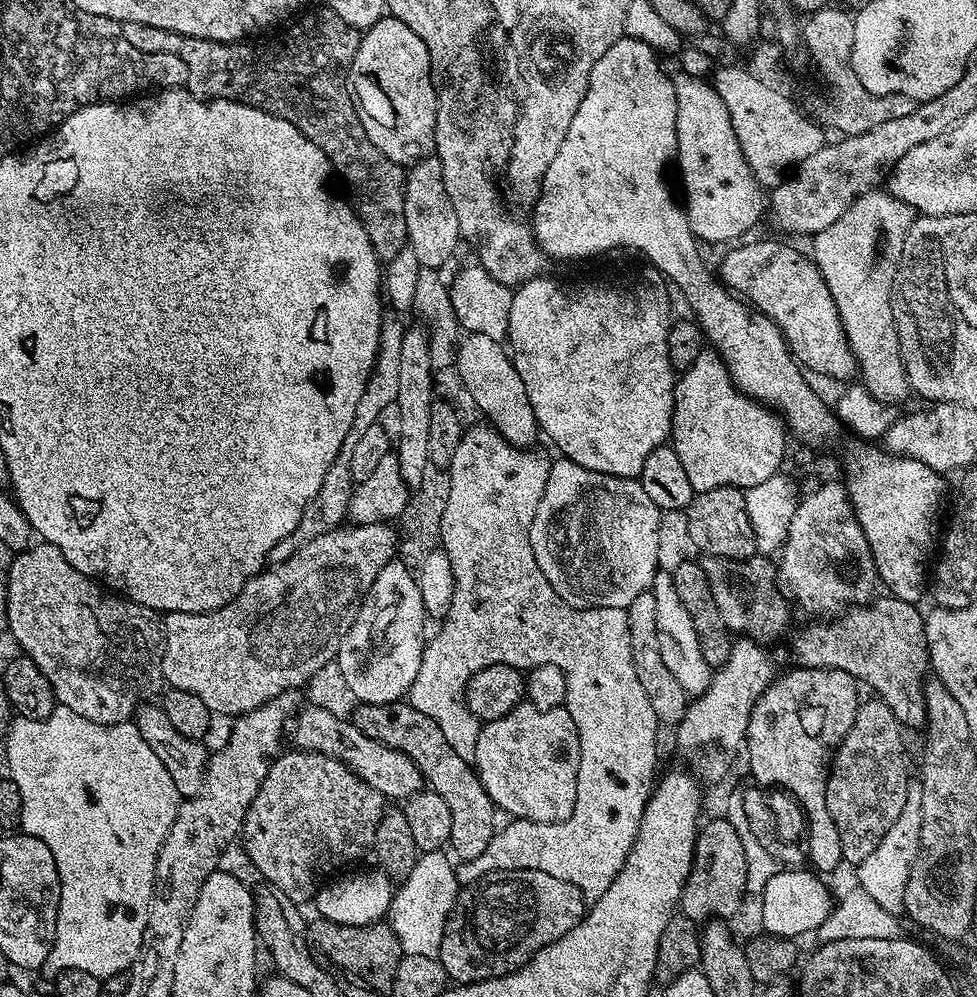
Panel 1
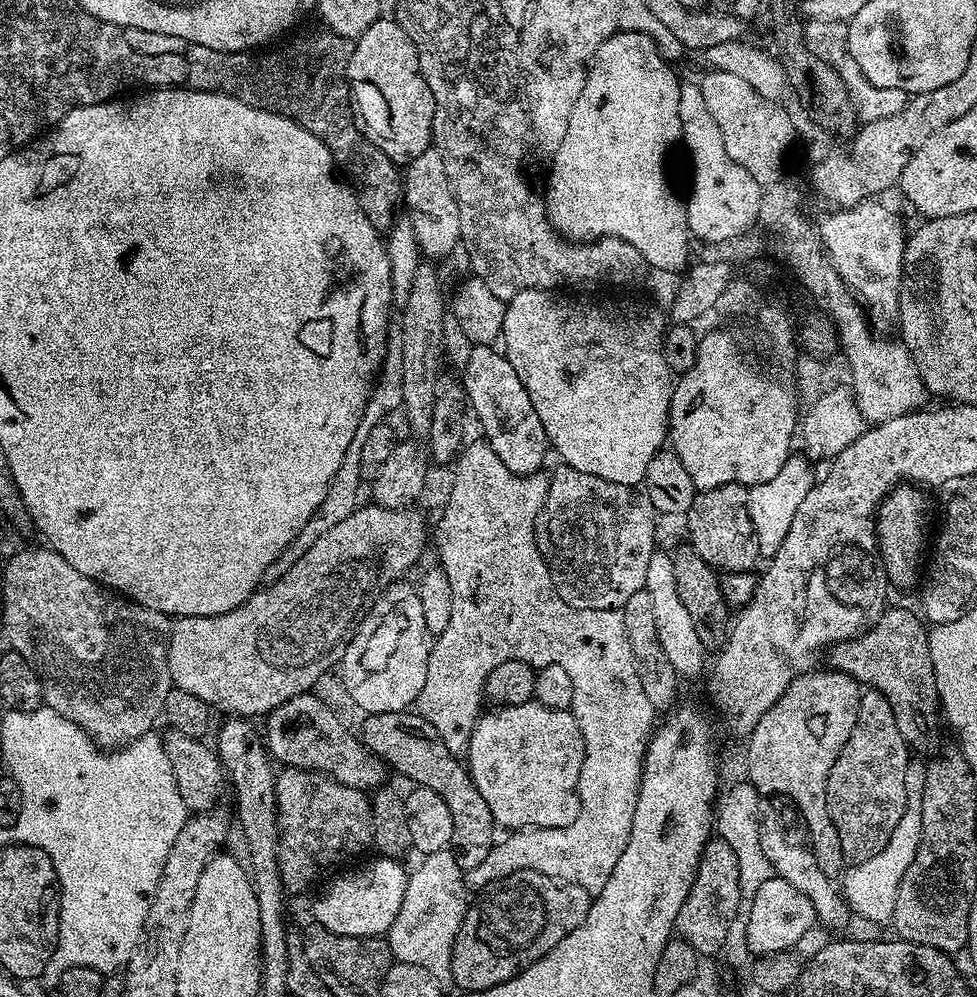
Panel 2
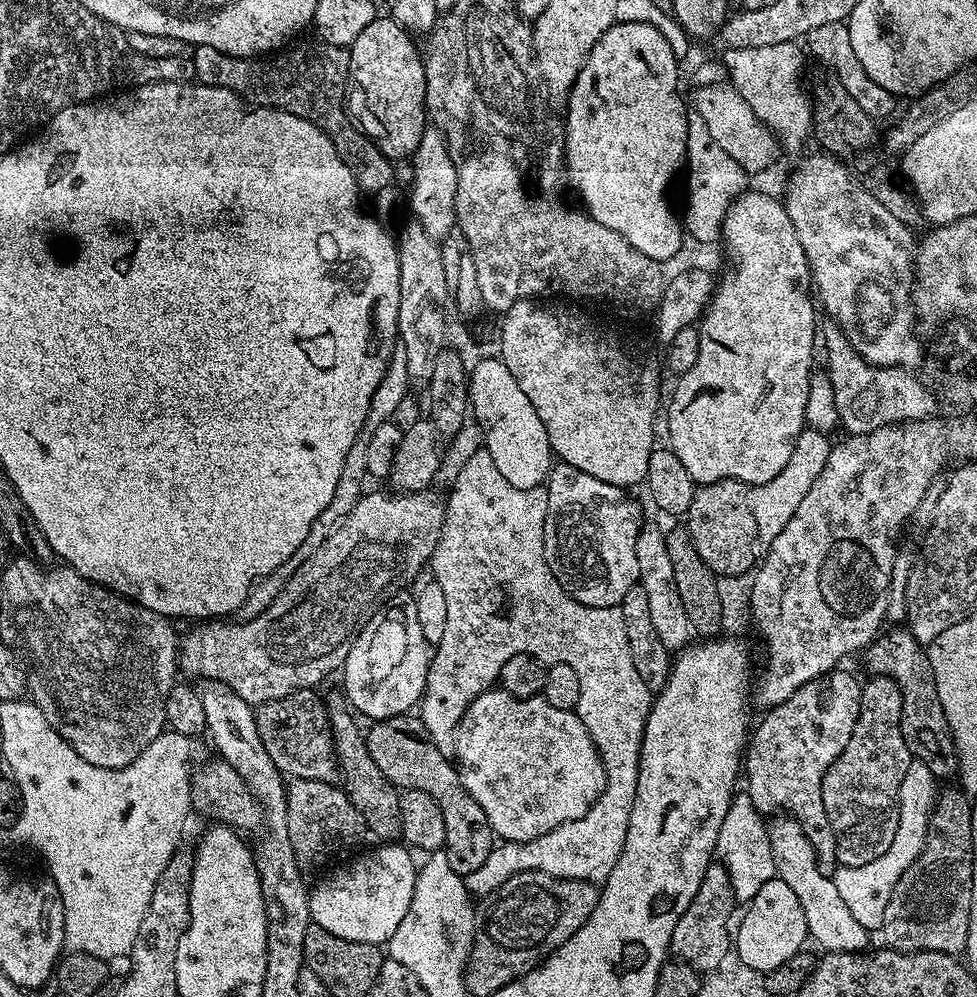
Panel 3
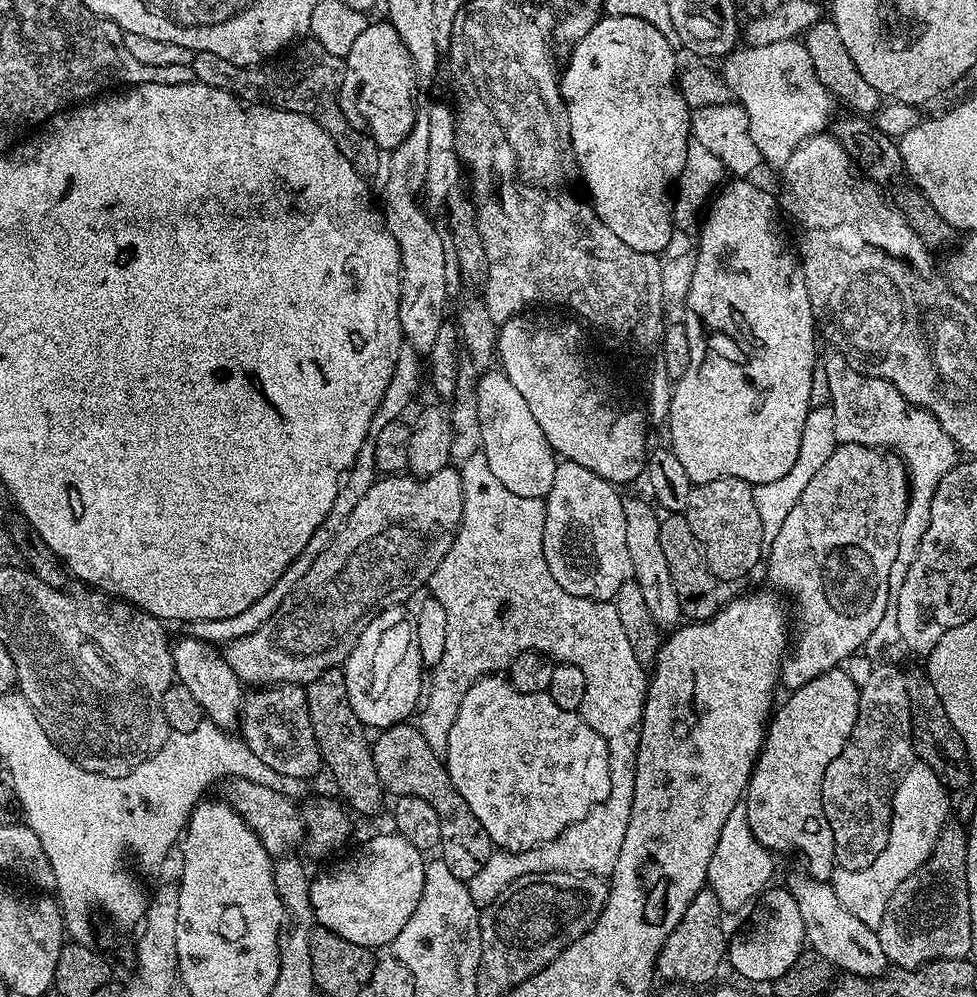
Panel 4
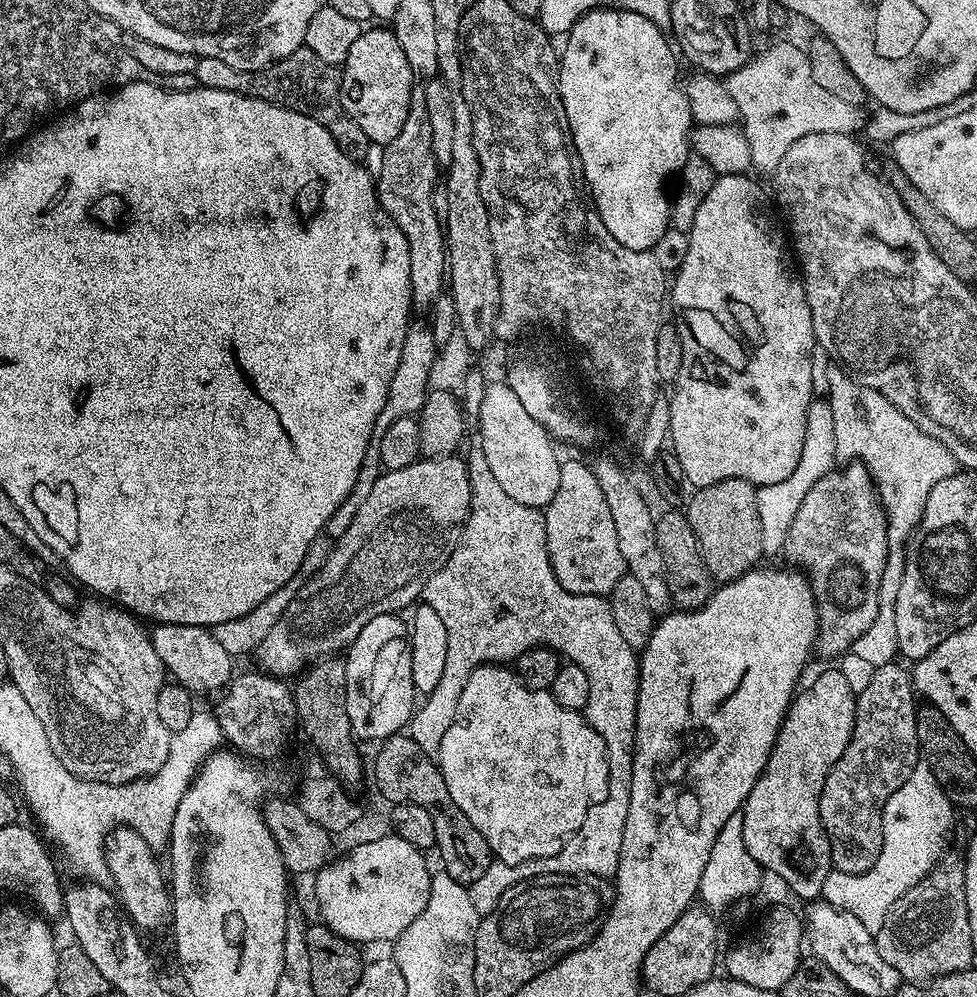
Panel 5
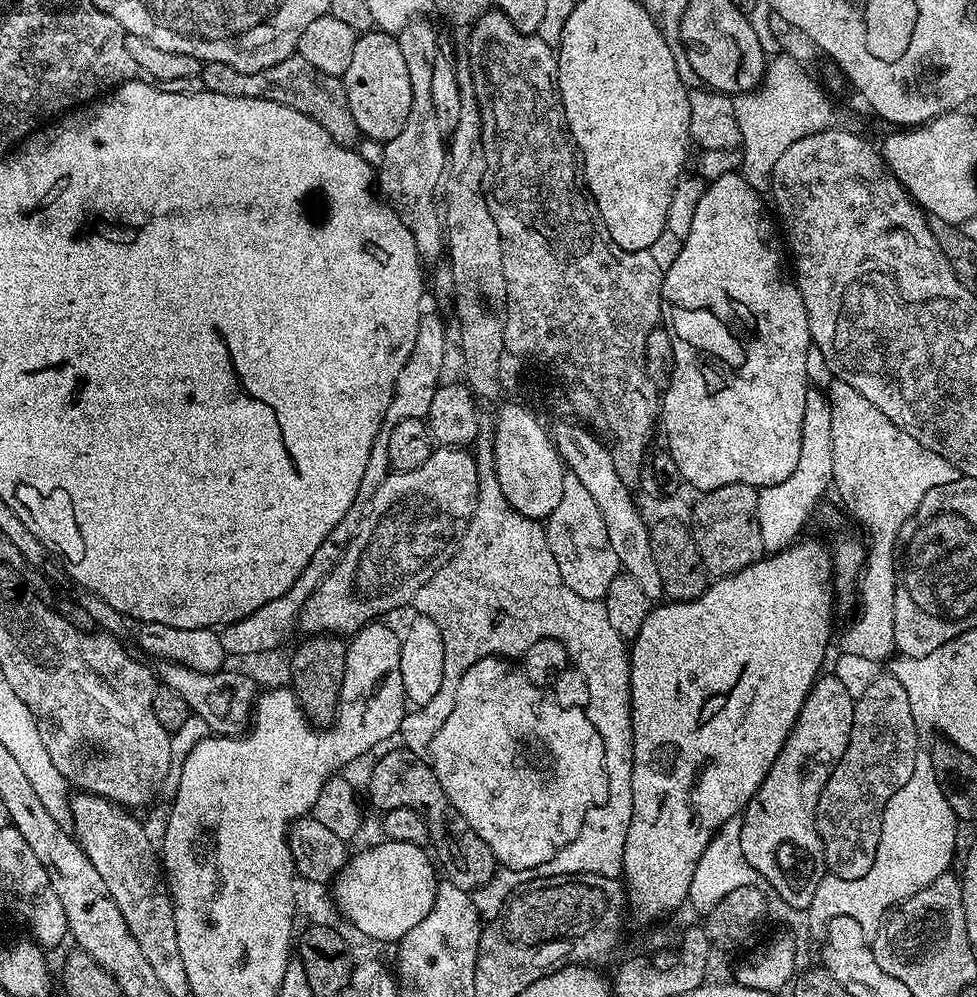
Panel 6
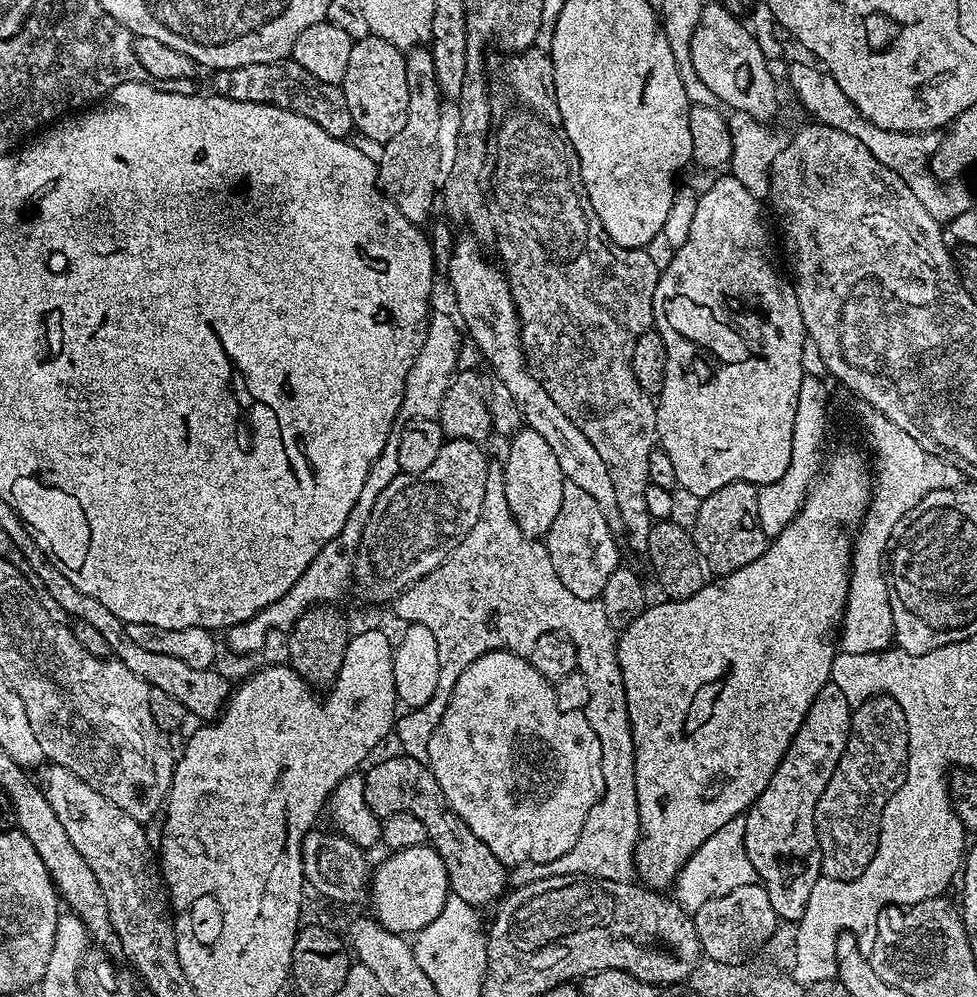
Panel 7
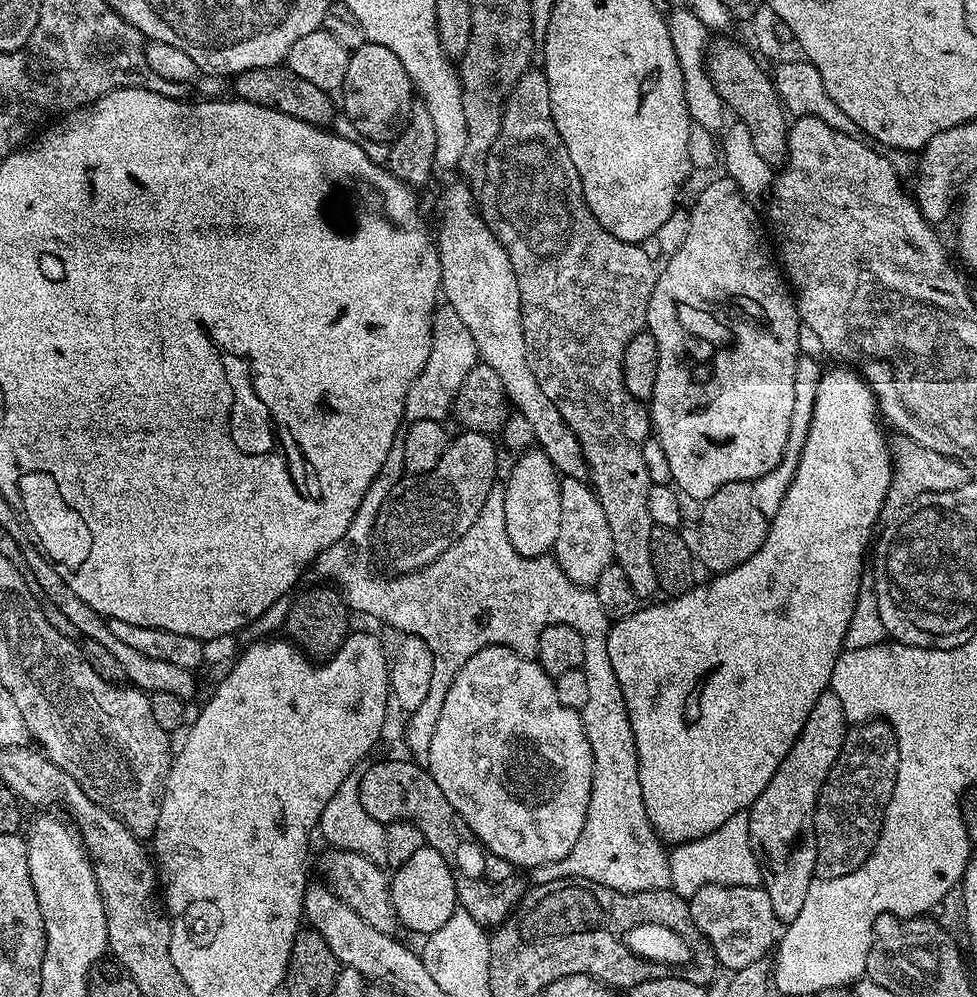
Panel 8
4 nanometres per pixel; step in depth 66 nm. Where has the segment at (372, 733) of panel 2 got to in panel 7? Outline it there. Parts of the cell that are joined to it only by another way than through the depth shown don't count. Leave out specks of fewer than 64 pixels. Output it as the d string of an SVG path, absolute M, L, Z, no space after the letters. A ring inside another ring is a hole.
M407 754L399 755L388 756L385 760L378 761L368 773L363 773L363 807L371 815L381 818L395 812L405 812L406 814L414 814L414 818L422 818L423 824L426 825L428 844L435 848L436 853L440 855L446 866L451 895L462 898L462 902L470 902L477 906L492 903L495 905L505 895L506 889L509 887L509 869L501 860L494 858L494 854L490 854L490 846L486 846L486 842L482 842L482 838L478 838L478 834L474 834L474 830L470 830L470 826L466 826L466 822L462 822L462 818L458 818L456 811L448 807L446 798L442 794L442 786L438 786L438 782L427 763L423 760L416 760Z

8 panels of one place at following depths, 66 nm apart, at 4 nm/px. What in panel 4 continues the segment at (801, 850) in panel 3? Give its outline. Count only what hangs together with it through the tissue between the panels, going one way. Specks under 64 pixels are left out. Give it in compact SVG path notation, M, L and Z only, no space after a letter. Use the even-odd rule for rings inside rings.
M800 870L789 874L786 887L794 902L798 902L807 947L822 954L822 958L832 963L833 969L849 976L869 978L879 978L889 971L890 965L877 929L866 926L866 922L858 922L858 918L838 902L838 894L834 894L831 883L815 880L807 871Z

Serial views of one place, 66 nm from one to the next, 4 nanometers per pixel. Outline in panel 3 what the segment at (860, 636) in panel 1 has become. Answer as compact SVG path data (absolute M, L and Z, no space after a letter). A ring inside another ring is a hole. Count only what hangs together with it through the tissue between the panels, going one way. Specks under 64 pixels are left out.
M892 626L887 630L881 631L876 639L868 645L862 659L868 663L869 673L888 676L898 686L898 690L902 694L900 729L913 761L919 762L923 767L931 770L937 778L957 775L960 758L956 755L956 740L952 737L950 722L946 722L946 710L942 710L942 701L938 698L938 686L934 686L934 666L930 666L927 647L919 644L907 627Z

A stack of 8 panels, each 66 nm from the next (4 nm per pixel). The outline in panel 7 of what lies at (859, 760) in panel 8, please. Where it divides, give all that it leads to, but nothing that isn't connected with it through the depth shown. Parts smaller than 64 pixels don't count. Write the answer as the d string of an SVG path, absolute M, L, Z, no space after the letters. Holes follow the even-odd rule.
M887 694L855 705L846 750L814 810L823 879L852 880L870 866L878 850L884 807L906 783L907 767L908 727L902 706Z

